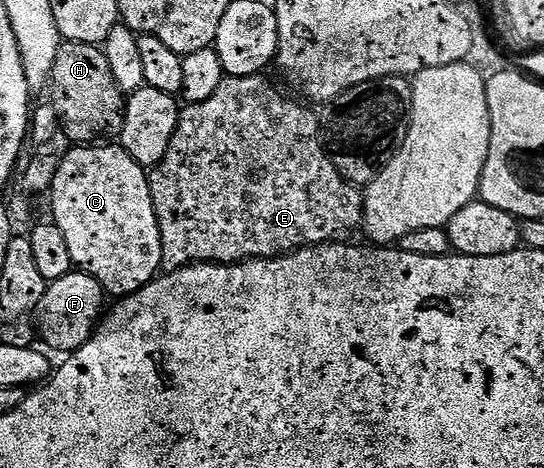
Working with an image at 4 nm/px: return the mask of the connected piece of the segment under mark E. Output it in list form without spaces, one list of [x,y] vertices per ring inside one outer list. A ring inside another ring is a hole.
[[[224,76],[221,87],[209,99],[200,105],[187,105],[180,112],[179,122],[175,128],[169,149],[161,159],[159,165],[154,166],[150,174],[151,198],[157,215],[157,223],[161,231],[163,244],[162,268],[167,271],[184,269],[186,265],[196,263],[214,263],[216,265],[234,265],[262,259],[264,257],[282,257],[285,253],[293,253],[297,249],[306,249],[308,245],[326,245],[339,243],[350,235],[354,229],[358,230],[363,224],[363,193],[356,186],[339,174],[337,167],[327,157],[323,149],[323,142],[319,136],[319,118],[310,113],[303,105],[295,101],[286,101],[269,82],[266,76],[228,77]]]

